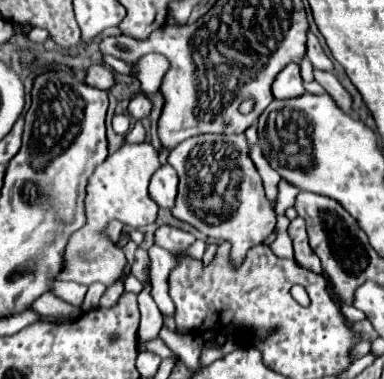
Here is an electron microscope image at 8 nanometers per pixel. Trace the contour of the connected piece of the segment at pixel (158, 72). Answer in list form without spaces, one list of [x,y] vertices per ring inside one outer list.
[[[146,54],[134,64],[118,60],[118,58],[112,56],[103,56],[103,61],[110,64],[116,72],[134,74],[140,80],[144,92],[156,92],[160,88],[160,82],[162,82],[164,74],[170,68],[170,62],[162,54]]]

